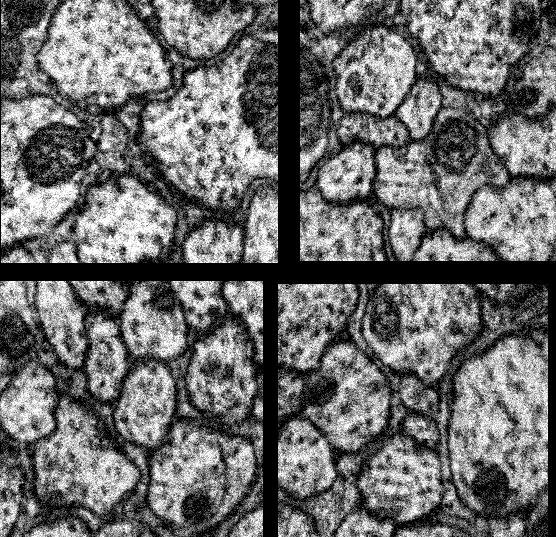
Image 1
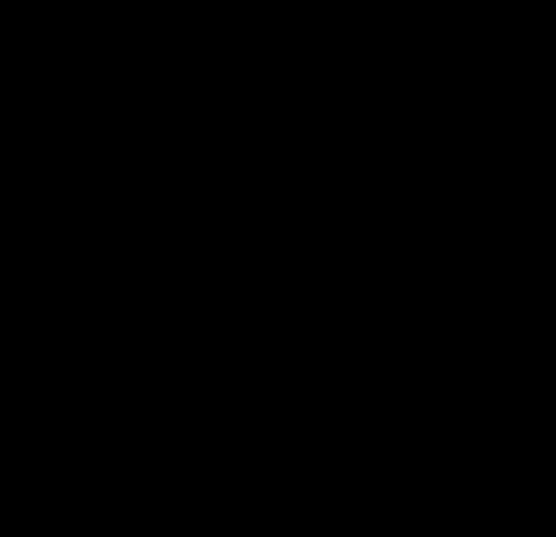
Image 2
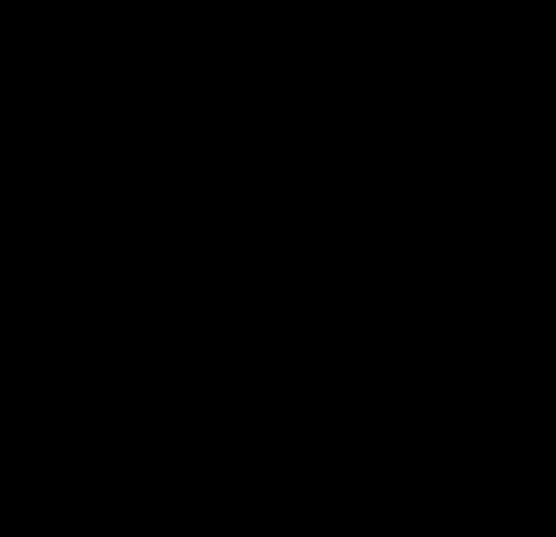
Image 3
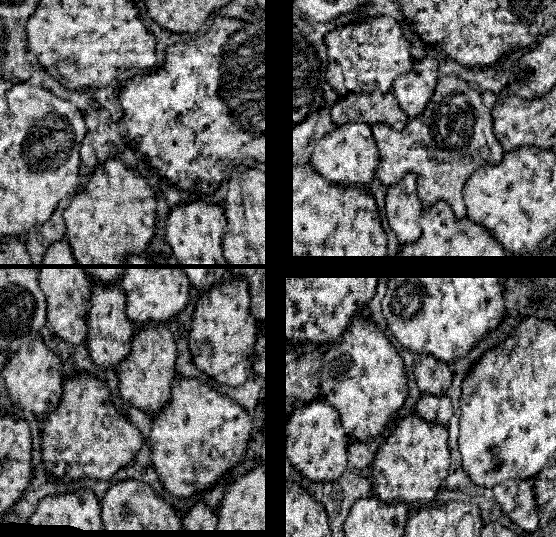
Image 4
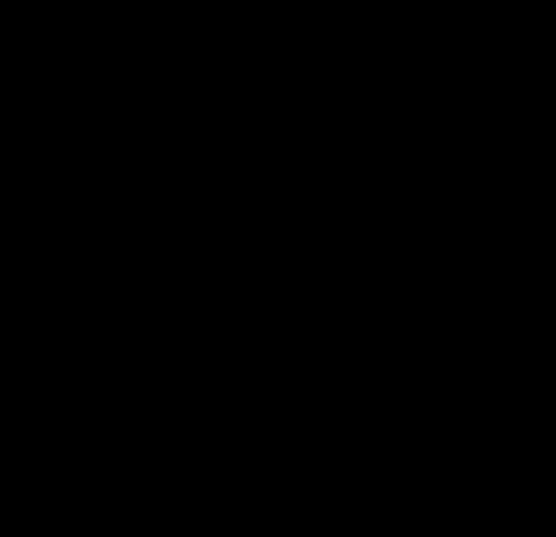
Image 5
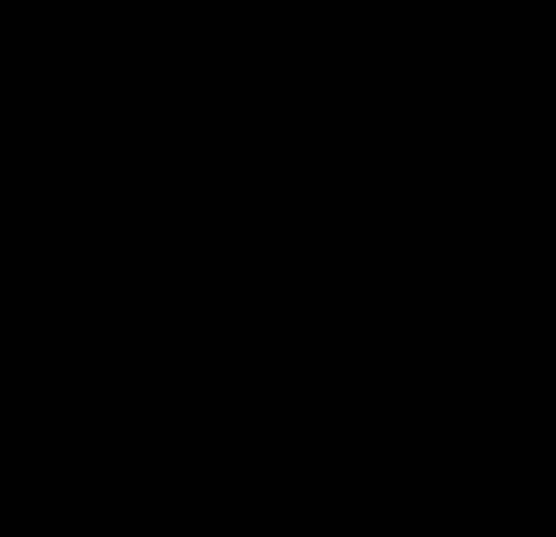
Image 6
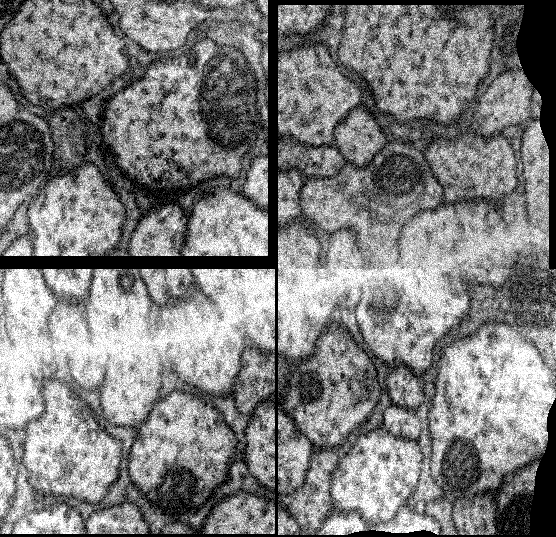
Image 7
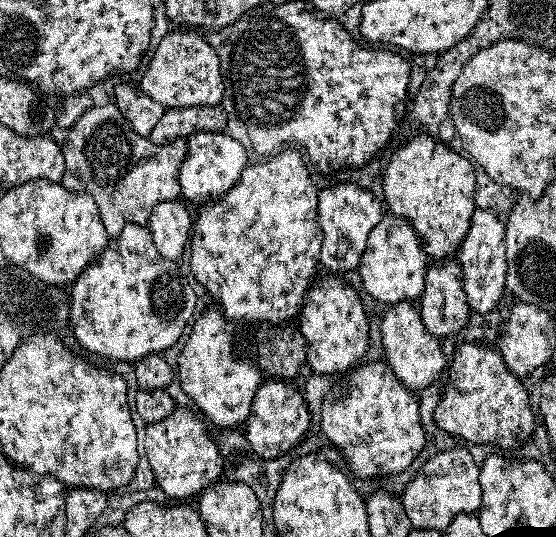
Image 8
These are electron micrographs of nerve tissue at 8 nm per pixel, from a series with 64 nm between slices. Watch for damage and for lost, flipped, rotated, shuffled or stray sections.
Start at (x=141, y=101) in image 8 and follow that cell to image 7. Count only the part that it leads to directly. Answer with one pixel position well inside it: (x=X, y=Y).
(x=359, y=137)

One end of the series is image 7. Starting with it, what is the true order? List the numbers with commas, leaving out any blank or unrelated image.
7, 1, 4, 8

